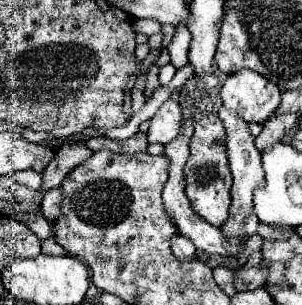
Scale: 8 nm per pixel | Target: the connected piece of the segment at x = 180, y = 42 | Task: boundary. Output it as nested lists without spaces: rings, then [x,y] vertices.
[[[176,25],[176,33],[172,43],[168,45],[168,53],[172,57],[172,65],[176,69],[182,69],[188,65],[188,45],[190,45],[190,31],[186,25]]]

